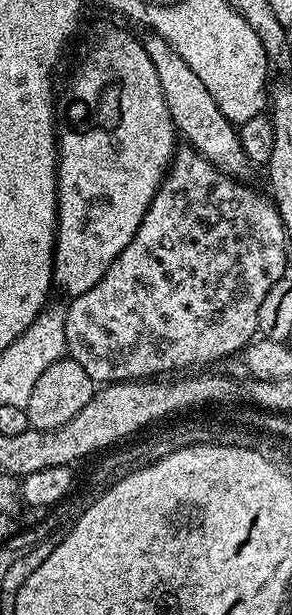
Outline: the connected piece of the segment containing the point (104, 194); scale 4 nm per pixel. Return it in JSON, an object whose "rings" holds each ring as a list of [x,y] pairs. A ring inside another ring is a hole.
{"rings":[[[130,30],[125,31],[107,31],[87,52],[83,55],[83,60],[75,67],[75,76],[71,79],[71,100],[67,103],[67,108],[62,108],[61,115],[67,118],[67,123],[71,127],[67,127],[58,132],[57,135],[57,166],[55,168],[55,180],[57,181],[57,225],[55,226],[55,254],[51,260],[51,269],[53,272],[53,283],[56,288],[59,287],[67,294],[67,297],[74,297],[81,293],[89,293],[89,289],[93,289],[93,285],[97,285],[101,281],[101,277],[105,277],[105,273],[109,269],[109,265],[113,265],[113,261],[121,253],[121,249],[125,249],[125,245],[129,245],[129,241],[133,241],[133,237],[137,233],[137,229],[141,225],[141,221],[145,217],[145,213],[151,207],[153,197],[159,192],[159,187],[163,184],[164,178],[169,170],[171,160],[174,160],[177,150],[175,138],[177,132],[175,123],[171,119],[169,113],[169,105],[165,105],[165,93],[161,93],[160,78],[153,67],[153,62],[149,59],[149,54],[143,48],[142,42],[138,38],[136,40],[130,35]]]}

